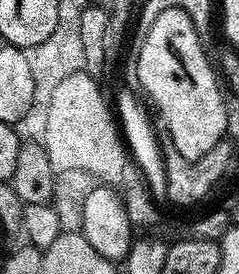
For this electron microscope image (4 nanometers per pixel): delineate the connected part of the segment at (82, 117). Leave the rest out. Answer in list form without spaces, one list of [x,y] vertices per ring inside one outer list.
[[[79,72],[66,76],[54,88],[43,144],[50,156],[50,164],[56,162],[56,166],[82,169],[93,177],[102,176],[103,181],[116,184],[128,162],[130,164],[130,158],[113,107],[109,99],[108,102],[104,99],[98,83],[95,77]]]

